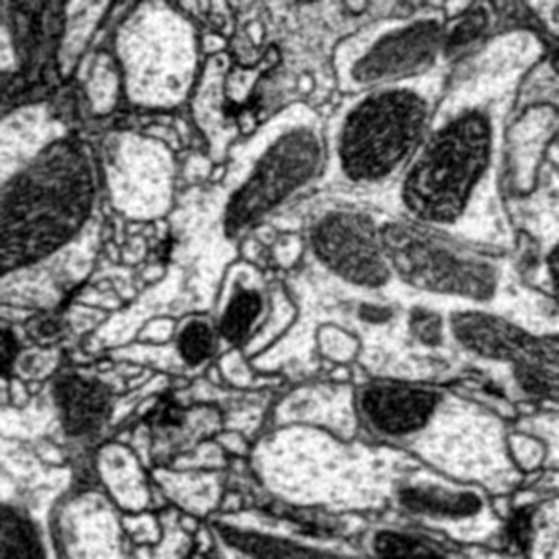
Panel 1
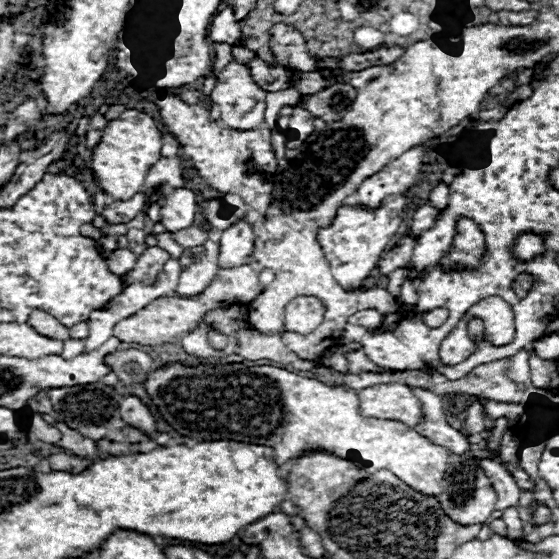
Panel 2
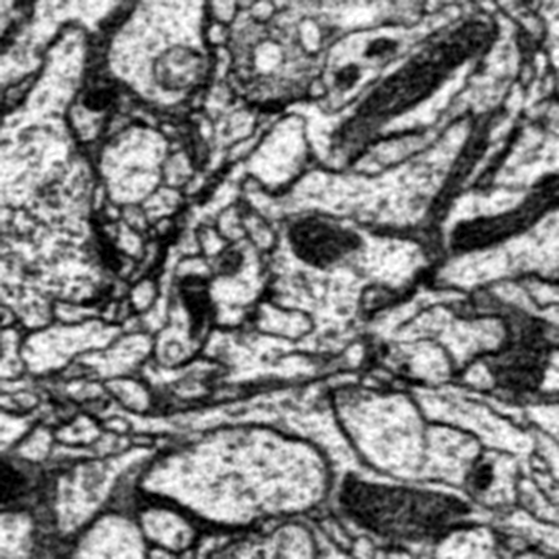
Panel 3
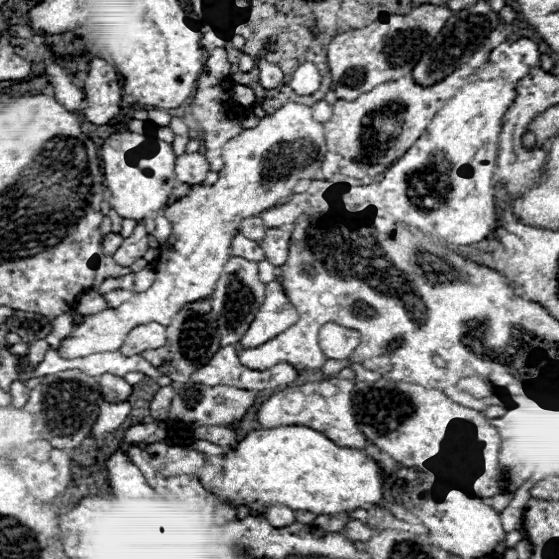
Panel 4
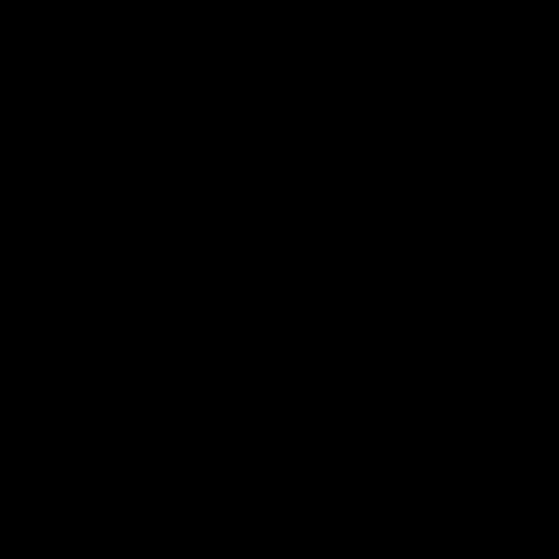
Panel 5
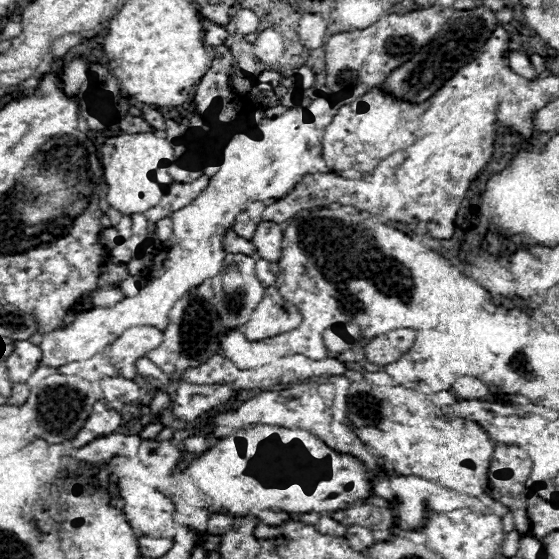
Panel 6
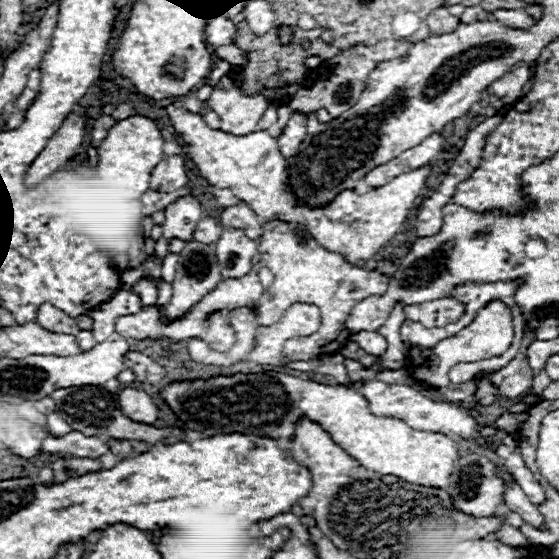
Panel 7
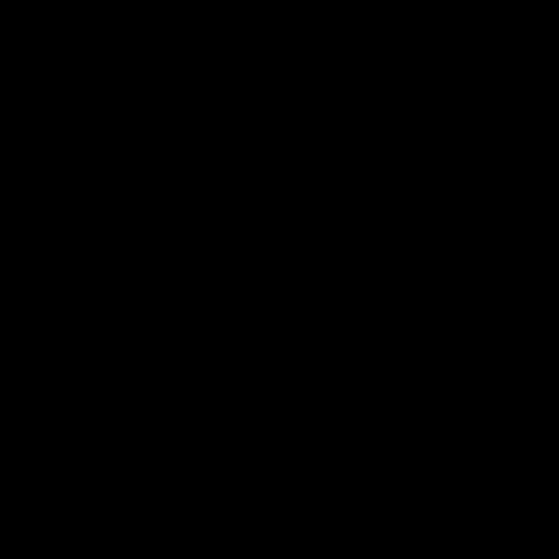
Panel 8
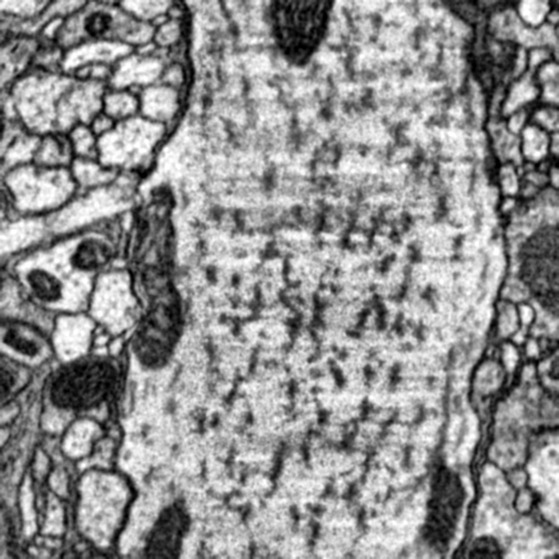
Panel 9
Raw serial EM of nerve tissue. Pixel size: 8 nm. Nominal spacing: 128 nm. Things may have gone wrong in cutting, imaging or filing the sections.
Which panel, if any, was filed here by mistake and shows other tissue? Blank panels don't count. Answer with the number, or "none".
9

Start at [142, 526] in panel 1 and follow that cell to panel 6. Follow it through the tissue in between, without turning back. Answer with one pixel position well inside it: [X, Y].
[151, 548]

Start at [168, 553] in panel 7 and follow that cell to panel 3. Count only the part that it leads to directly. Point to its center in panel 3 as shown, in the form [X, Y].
[163, 526]

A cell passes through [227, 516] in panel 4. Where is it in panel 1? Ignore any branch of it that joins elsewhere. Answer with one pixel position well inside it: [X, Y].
[232, 501]

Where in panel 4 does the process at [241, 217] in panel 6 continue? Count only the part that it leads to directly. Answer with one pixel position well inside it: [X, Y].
[253, 228]

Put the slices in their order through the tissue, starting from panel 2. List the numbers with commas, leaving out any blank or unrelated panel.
2, 7, 3, 6, 4, 1

